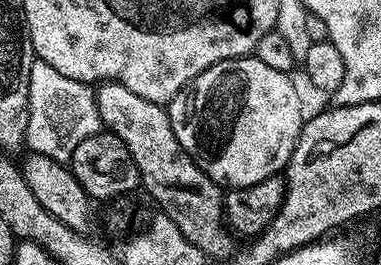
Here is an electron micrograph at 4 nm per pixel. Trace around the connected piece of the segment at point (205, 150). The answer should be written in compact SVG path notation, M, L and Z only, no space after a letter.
M255 57L227 59L210 65L210 69L198 73L196 80L167 104L178 145L182 145L186 154L224 189L258 185L258 181L280 175L288 166L306 122L304 103L300 100L299 89L292 84L292 77L289 72L270 69L270 65Z

